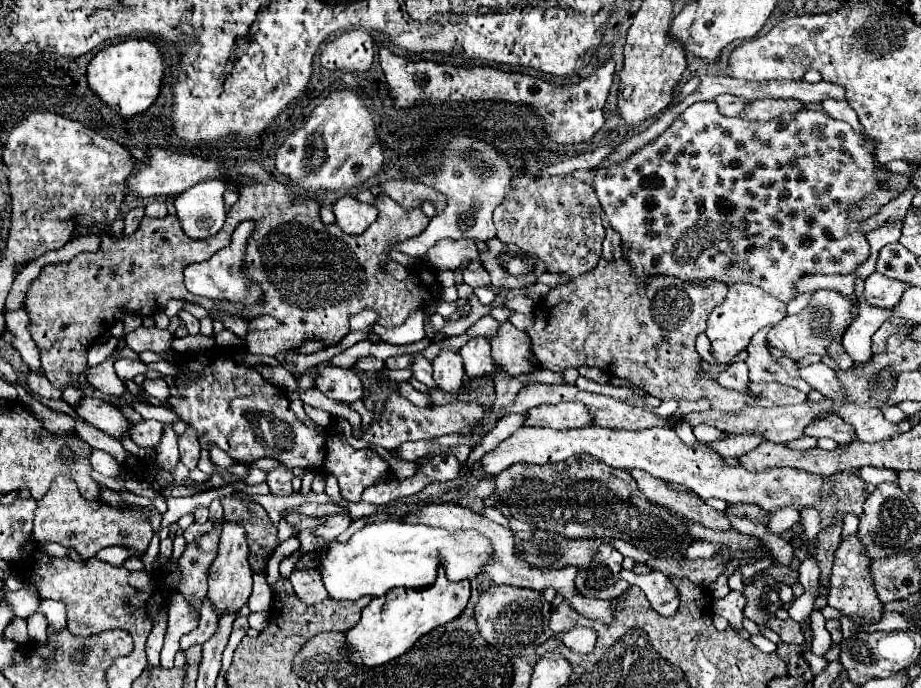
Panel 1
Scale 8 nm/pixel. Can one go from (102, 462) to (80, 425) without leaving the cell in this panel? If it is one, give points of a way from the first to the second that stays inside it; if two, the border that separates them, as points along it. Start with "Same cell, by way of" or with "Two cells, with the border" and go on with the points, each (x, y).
Two cells, with the border (94, 449), (103, 450), (111, 454), (111, 456), (113, 456), (113, 458), (115, 458), (115, 460), (123, 466)

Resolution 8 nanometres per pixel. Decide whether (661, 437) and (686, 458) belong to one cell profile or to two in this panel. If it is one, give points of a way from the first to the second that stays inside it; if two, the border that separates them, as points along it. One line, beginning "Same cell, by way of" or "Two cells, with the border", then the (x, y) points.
Same cell, by way of (674, 444)

